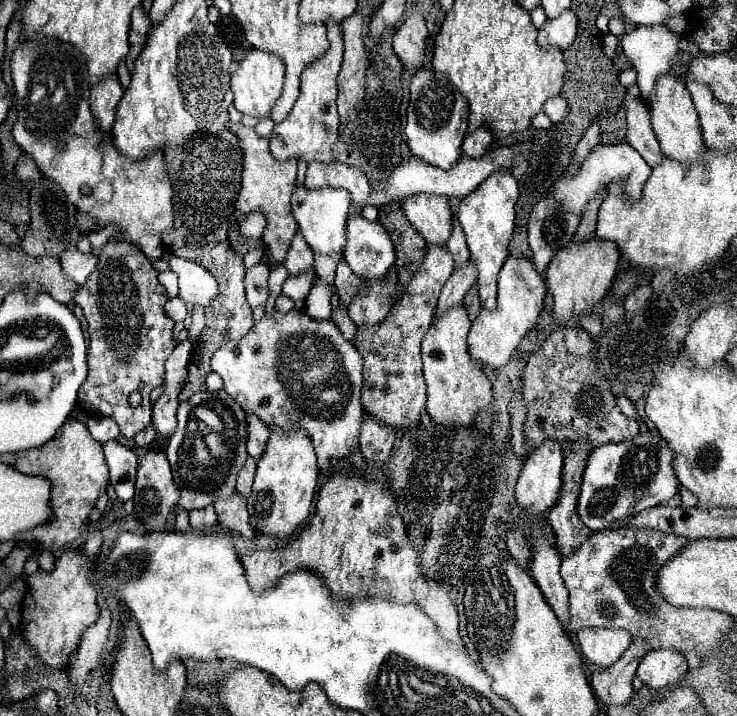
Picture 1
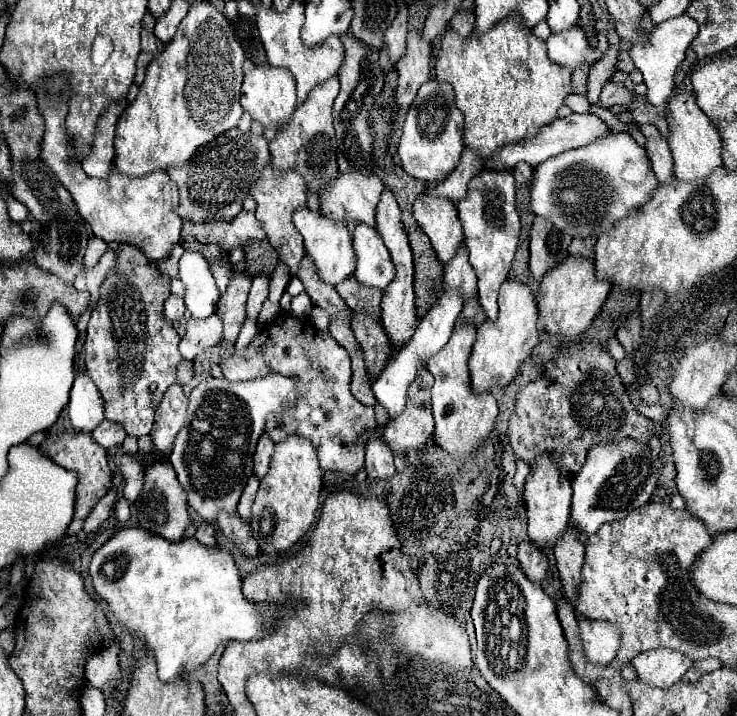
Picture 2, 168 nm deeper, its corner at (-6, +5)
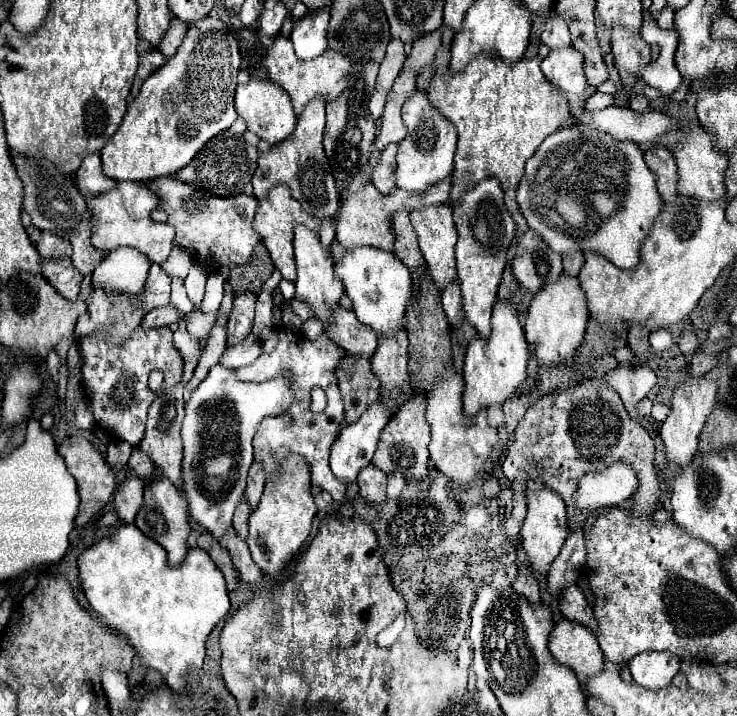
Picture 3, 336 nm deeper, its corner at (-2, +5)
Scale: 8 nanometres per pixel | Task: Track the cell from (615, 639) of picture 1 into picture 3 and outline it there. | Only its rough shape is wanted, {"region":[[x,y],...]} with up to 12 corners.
{"region":[[566,618],[550,632],[548,648],[580,682],[602,670],[598,640]]}

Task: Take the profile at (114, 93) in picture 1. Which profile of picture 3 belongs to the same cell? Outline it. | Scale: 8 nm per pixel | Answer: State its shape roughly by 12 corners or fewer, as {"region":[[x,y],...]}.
{"region":[[100,152],[88,154],[76,170],[76,188],[84,198],[116,188],[102,174]]}

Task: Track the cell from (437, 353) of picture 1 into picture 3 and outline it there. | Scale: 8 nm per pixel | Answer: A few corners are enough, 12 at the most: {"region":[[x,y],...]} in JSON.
{"region":[[462,376],[428,398],[430,460],[470,486],[498,444],[486,410],[462,416]]}

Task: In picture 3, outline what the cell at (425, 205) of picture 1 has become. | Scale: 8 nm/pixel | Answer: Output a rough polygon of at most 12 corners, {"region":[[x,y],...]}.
{"region":[[448,204],[410,212],[438,290],[456,280],[456,226]]}

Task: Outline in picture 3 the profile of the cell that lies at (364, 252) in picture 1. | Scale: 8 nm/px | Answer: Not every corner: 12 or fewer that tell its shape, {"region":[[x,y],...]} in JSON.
{"region":[[360,246],[334,274],[378,340],[400,332],[412,294],[396,256]]}

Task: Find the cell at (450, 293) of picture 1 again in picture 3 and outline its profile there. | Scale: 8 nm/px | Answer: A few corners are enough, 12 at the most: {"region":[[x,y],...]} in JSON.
{"region":[[374,402],[346,426],[330,452],[330,468],[346,486],[370,464],[392,418]]}

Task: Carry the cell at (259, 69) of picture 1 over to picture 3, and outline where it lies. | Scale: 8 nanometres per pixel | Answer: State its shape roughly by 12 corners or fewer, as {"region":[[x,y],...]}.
{"region":[[270,80],[236,88],[248,130],[270,146],[294,132],[288,94]]}

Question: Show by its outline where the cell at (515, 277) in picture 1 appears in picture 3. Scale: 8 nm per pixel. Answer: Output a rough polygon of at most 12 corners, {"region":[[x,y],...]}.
{"region":[[498,302],[488,340],[464,358],[464,416],[504,404],[526,378],[528,344]]}

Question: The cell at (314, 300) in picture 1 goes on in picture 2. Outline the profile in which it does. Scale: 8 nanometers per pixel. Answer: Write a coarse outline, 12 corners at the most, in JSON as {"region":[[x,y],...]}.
{"region":[[320,306],[312,308],[310,318],[316,328],[328,328],[330,316]]}

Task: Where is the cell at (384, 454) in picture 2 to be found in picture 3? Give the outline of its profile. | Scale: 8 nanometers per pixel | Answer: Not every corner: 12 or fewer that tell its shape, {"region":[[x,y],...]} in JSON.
{"region":[[376,466],[358,474],[362,500],[386,500],[386,474]]}

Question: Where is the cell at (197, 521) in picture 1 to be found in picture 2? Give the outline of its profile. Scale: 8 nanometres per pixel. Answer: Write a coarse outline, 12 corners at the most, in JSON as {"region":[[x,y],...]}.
{"region":[[200,522],[196,538],[202,544],[214,546],[216,526],[212,522]]}

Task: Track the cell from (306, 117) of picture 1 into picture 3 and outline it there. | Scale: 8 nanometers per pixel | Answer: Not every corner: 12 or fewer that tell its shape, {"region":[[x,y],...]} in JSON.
{"region":[[324,102],[260,154],[254,196],[284,184],[308,214],[334,218],[338,190],[324,154]]}

